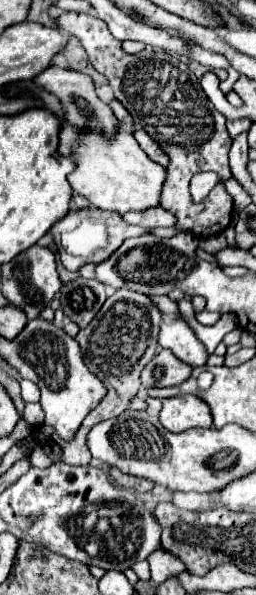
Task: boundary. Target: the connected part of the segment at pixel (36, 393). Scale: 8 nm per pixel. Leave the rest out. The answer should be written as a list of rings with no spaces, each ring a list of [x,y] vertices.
[[[20,381],[20,385],[22,385],[22,399],[26,401],[26,403],[36,403],[38,399],[40,399],[40,389],[32,383],[32,381]]]

